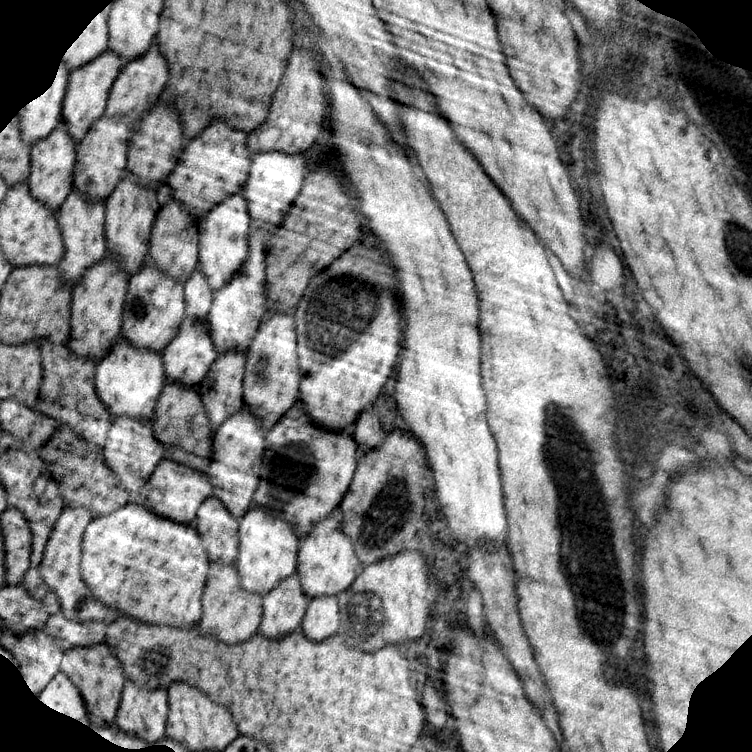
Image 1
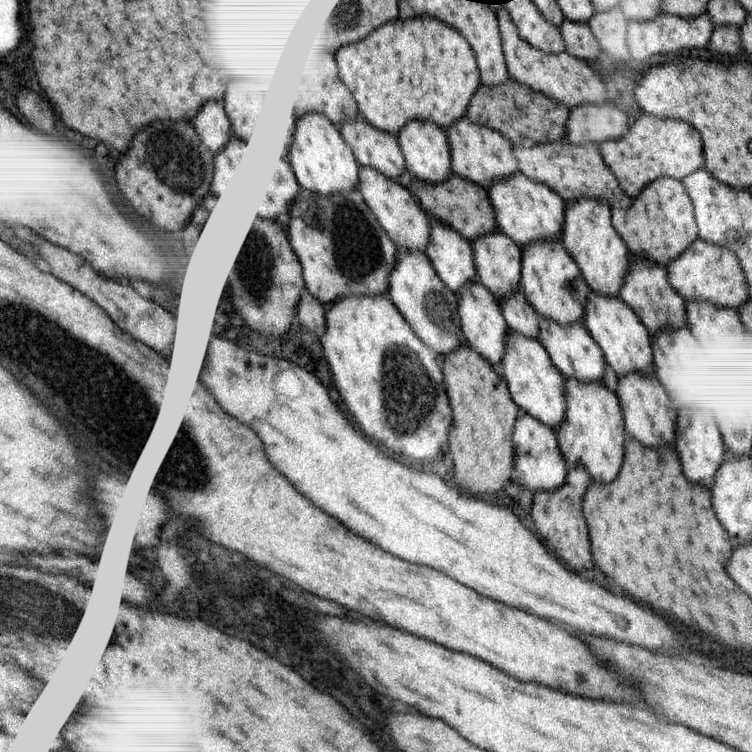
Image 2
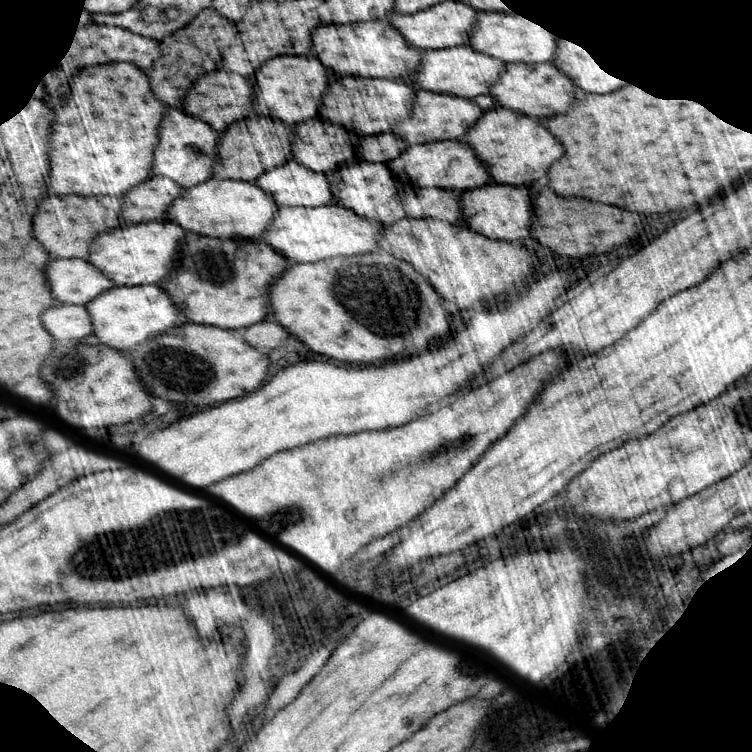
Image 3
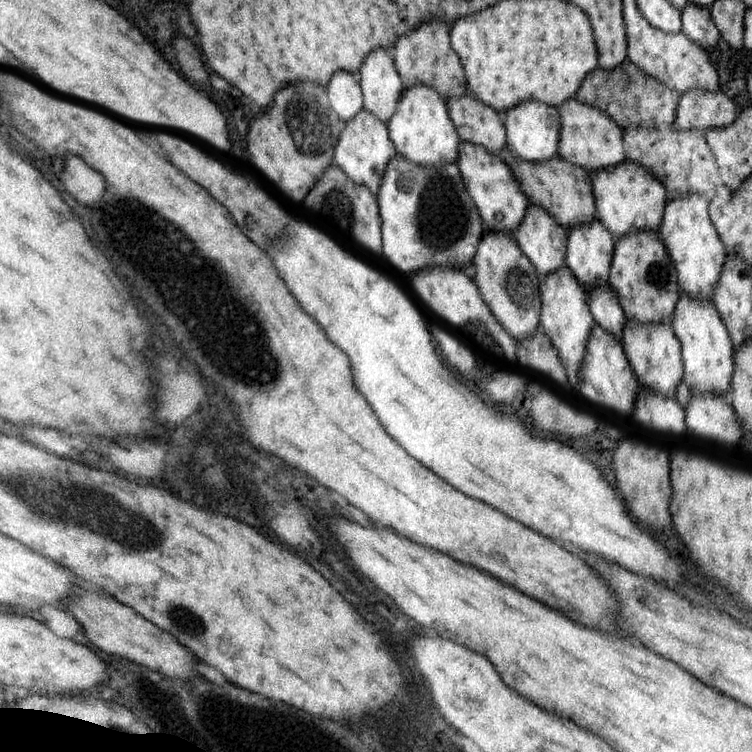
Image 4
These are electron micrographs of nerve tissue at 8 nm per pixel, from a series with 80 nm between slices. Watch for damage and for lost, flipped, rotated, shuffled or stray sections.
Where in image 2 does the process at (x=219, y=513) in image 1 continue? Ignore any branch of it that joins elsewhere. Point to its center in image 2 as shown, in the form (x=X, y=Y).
(x=377, y=150)

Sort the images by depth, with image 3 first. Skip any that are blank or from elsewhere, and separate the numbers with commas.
3, 1, 4, 2

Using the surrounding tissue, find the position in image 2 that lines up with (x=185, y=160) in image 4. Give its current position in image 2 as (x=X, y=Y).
(x=46, y=257)

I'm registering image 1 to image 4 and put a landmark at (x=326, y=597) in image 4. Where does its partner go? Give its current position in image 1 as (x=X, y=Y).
(x=607, y=188)

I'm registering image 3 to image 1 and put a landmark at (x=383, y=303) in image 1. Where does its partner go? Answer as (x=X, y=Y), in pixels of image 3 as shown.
(x=384, y=334)

